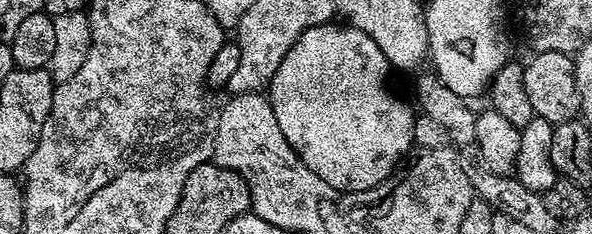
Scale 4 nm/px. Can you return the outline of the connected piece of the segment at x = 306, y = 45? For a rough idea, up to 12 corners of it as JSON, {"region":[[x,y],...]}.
{"region":[[308,28],[268,97],[338,192],[399,169],[415,115],[372,37]]}

